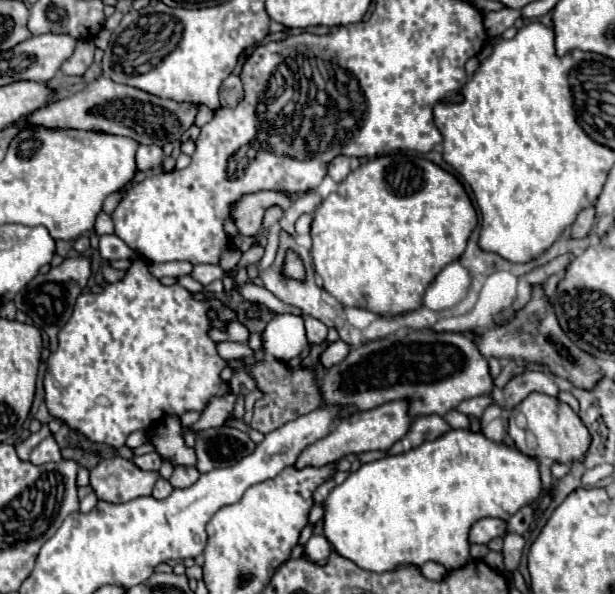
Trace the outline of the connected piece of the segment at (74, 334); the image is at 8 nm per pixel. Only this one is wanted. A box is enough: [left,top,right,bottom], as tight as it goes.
[46,260,236,448]

